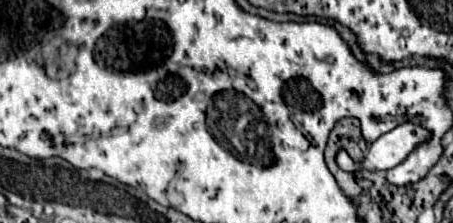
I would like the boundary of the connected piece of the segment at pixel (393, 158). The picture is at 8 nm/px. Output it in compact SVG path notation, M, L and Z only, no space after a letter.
M405 122L401 126L397 126L395 130L383 134L381 138L377 138L373 142L373 146L369 146L369 152L365 156L365 160L361 164L355 164L343 150L337 154L337 164L347 170L389 170L393 166L397 166L399 162L403 162L409 154L409 150L413 150L413 146L419 146L421 142L429 140L429 132Z

